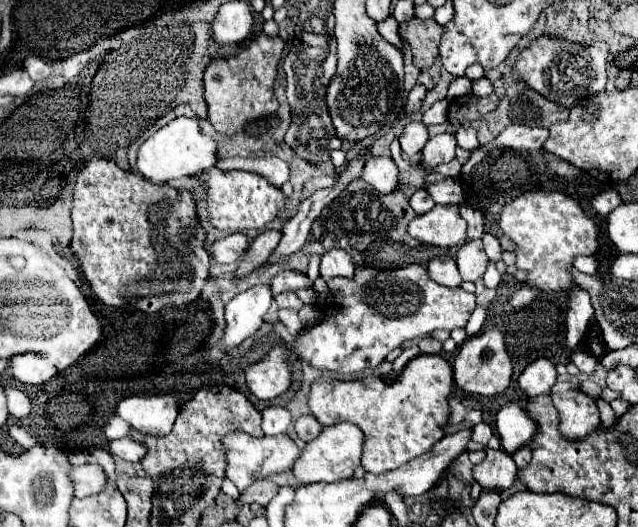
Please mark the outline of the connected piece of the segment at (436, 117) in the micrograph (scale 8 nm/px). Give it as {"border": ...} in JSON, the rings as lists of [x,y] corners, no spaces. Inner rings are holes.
{"border":[[[442,99],[442,101],[434,103],[428,111],[424,111],[422,121],[424,121],[426,125],[438,125],[438,123],[444,123],[444,121],[446,121],[446,111],[448,111],[448,99]]]}

